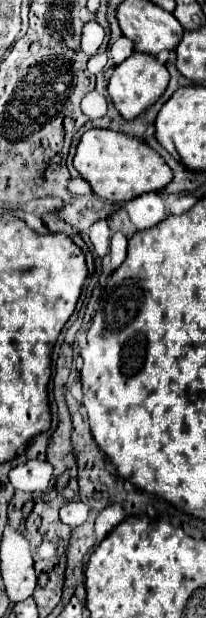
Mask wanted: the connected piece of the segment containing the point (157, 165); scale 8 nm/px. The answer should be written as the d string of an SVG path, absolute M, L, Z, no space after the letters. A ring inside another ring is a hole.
M89 129L83 133L73 165L79 175L89 181L93 193L111 203L125 203L143 193L155 193L173 179L169 165L145 141L105 129Z

